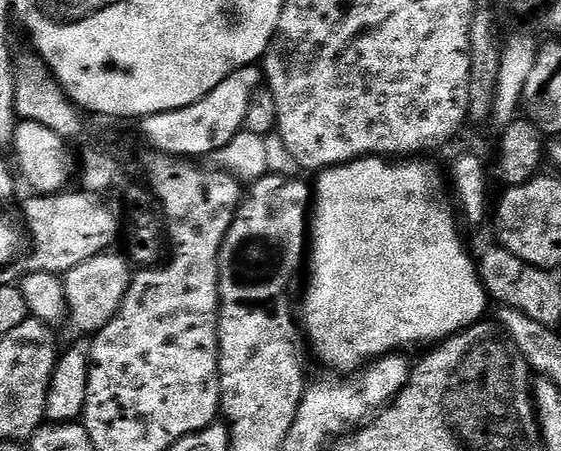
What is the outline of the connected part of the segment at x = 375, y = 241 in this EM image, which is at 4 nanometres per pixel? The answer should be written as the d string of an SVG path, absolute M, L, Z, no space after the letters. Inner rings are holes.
M382 157L354 159L338 167L327 167L317 176L318 184L312 187L312 218L308 223L308 275L306 296L300 299L300 323L308 340L309 350L334 373L357 373L363 367L379 357L401 352L401 347L414 347L417 343L437 345L463 331L483 322L488 304L486 286L478 273L476 259L466 252L462 244L462 235L458 232L458 223L446 204L446 195L442 192L442 175L430 163L406 163L410 161L387 161Z

